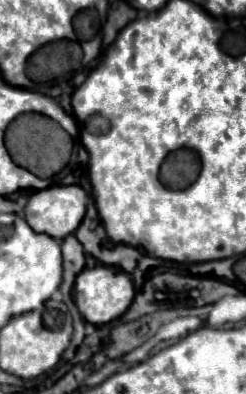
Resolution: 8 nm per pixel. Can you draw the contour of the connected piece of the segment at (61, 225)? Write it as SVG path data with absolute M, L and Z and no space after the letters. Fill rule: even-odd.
M79 185L47 187L35 191L25 207L25 217L35 233L45 233L53 239L71 235L87 207L87 193Z

